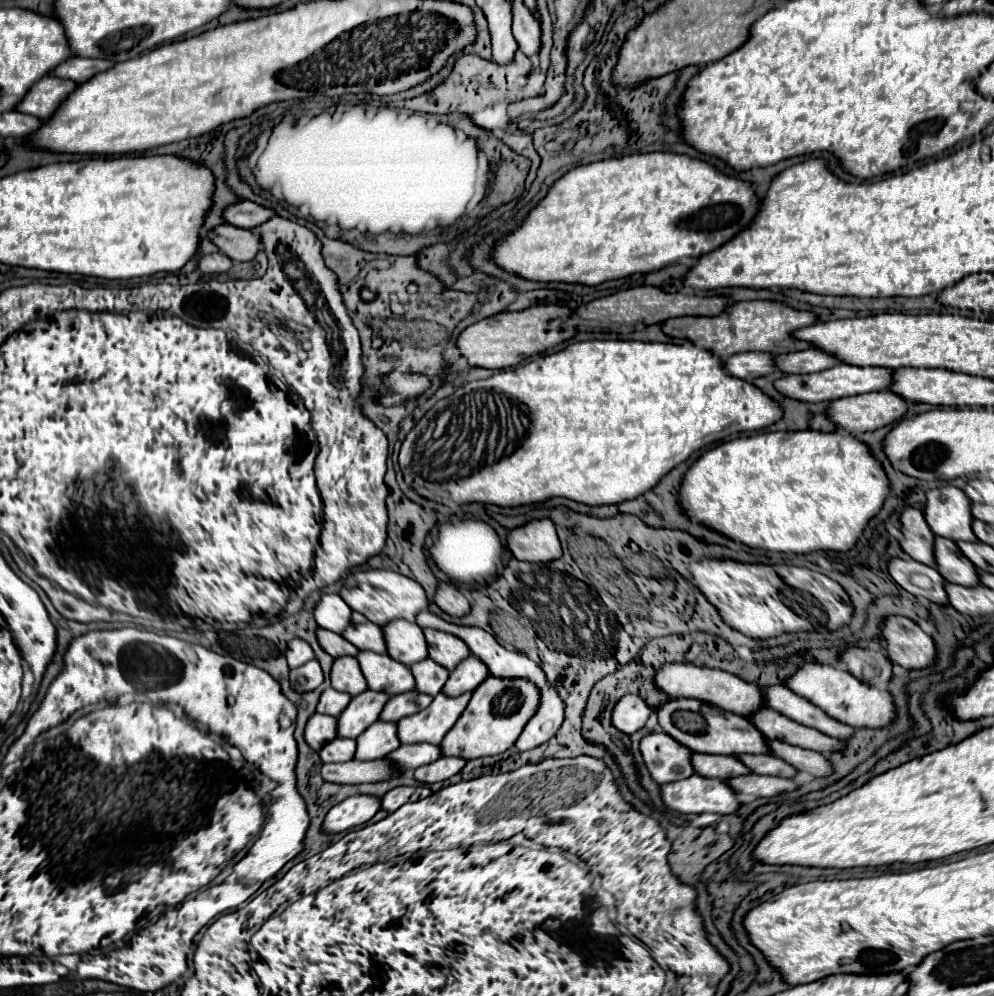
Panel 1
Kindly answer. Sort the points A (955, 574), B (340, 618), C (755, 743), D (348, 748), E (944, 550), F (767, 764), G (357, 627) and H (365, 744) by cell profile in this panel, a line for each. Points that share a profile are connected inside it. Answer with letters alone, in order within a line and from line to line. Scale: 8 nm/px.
A E
B
C
D
F
G
H

